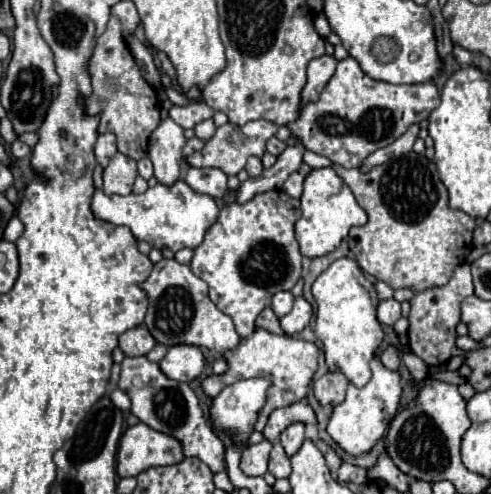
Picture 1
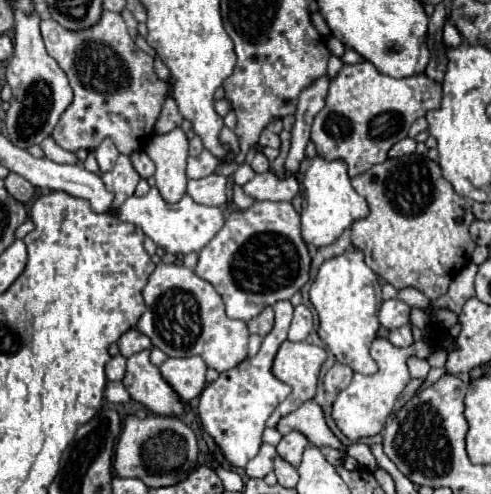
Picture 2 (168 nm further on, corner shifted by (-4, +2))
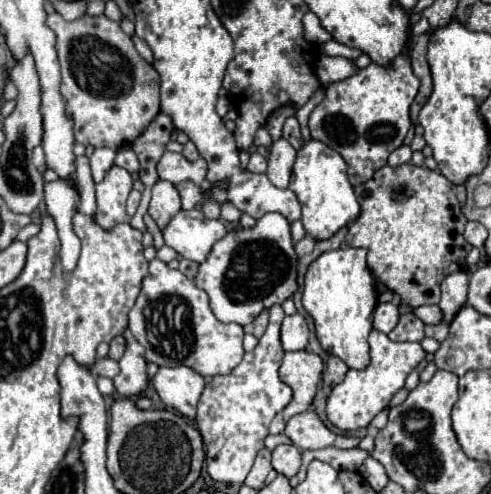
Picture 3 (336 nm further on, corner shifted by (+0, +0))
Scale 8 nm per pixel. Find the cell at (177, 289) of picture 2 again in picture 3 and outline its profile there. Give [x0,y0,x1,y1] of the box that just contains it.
[129,258,245,376]

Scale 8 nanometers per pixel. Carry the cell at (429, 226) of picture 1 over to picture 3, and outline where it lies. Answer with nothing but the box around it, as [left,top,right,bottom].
[347,164,471,314]

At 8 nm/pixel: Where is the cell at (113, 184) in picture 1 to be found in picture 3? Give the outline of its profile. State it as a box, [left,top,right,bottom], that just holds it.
[95,166,133,230]

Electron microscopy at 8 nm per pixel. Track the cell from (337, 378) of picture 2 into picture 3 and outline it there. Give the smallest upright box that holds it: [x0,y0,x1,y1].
[323,356,349,388]

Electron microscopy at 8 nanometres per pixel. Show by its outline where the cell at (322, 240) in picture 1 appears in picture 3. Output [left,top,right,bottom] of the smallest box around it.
[289,140,359,240]

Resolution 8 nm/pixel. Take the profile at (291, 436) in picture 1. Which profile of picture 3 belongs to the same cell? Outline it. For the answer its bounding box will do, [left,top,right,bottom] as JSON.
[273,446,301,478]

